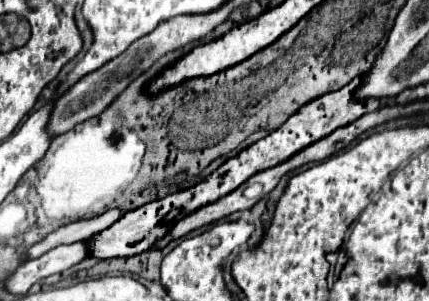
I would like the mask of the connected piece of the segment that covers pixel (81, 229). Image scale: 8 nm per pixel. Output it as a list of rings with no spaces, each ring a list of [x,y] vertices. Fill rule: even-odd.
[[[111,209],[111,211],[103,213],[103,215],[63,225],[57,231],[53,231],[51,235],[47,235],[43,241],[39,241],[37,245],[33,245],[29,249],[29,259],[35,259],[35,257],[43,255],[45,251],[49,251],[49,249],[53,249],[57,245],[75,243],[75,241],[81,241],[81,239],[89,239],[89,237],[97,235],[99,231],[103,231],[103,227],[111,227],[111,223],[115,223],[115,219],[119,219],[119,215],[123,215],[123,211]]]

